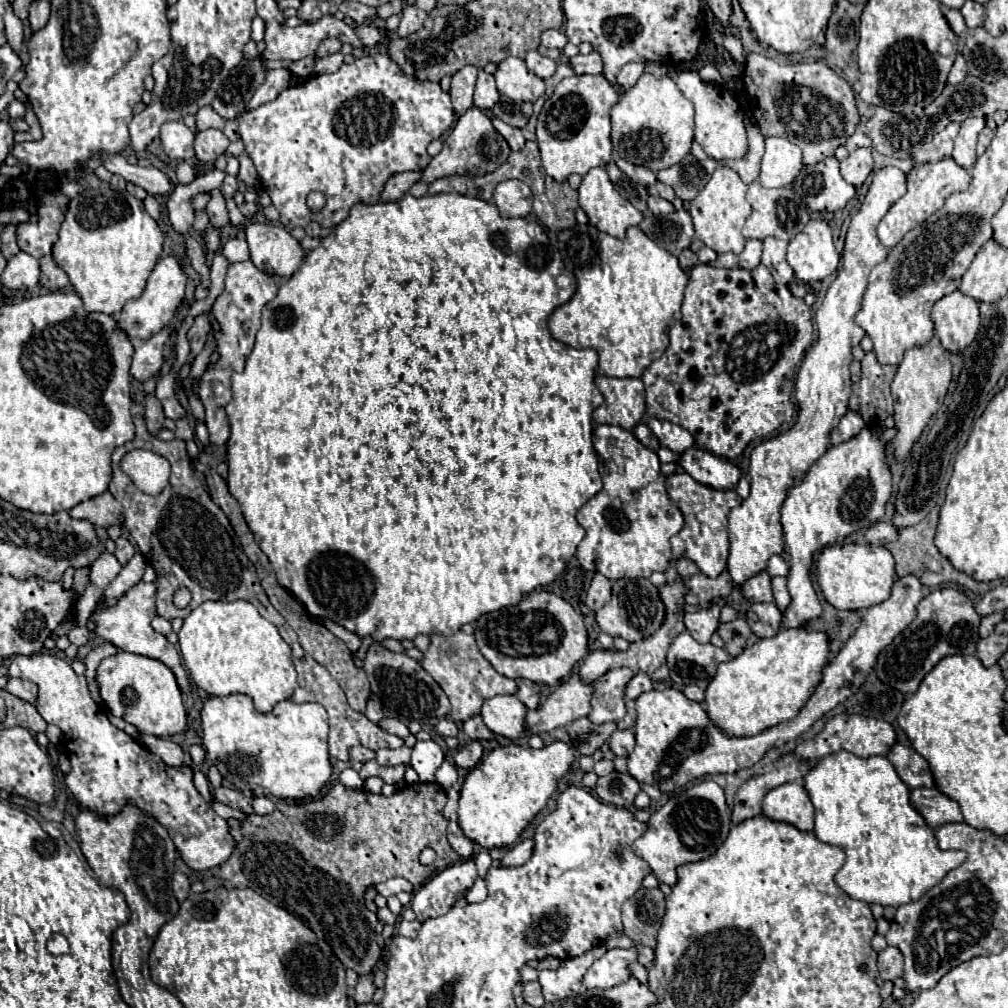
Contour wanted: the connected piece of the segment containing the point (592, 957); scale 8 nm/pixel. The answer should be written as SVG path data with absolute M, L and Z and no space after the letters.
M599 944L599 946L593 946L589 952L585 952L583 956L567 958L565 966L561 966L557 970L541 970L539 984L543 988L545 1000L555 1002L555 1000L577 996L581 990L581 980L583 980L585 972L603 954L605 954L605 946Z

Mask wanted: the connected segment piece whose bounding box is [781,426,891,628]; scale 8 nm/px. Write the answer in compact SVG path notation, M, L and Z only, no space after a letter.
M863 428L857 436L851 440L829 446L829 450L807 470L807 474L801 478L799 484L793 484L787 488L787 498L781 508L781 524L783 524L783 538L789 548L789 592L791 592L791 604L783 612L783 624L789 628L801 626L803 622L821 616L821 606L819 598L811 586L809 578L809 566L813 560L813 554L821 550L823 546L835 544L849 536L855 530L869 528L873 522L877 522L885 514L885 504L891 496L891 472L887 464L887 454L885 454L885 440L881 438L881 432L877 428Z

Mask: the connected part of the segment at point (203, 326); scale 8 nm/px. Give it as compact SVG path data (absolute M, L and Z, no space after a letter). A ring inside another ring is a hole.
M195 318L193 326L187 330L187 340L191 344L191 354L187 358L187 362L193 362L193 358L203 350L205 338L211 332L211 322L209 318Z

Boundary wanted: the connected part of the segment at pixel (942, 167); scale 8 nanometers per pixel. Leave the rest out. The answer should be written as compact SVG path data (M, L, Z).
M943 158L939 162L927 162L927 164L917 164L909 174L907 174L907 192L905 196L901 196L891 208L889 212L885 214L885 218L879 222L877 226L877 236L881 240L881 244L885 248L893 248L911 228L919 226L921 222L925 222L931 214L935 214L945 198L949 194L955 194L955 192L963 192L967 190L971 182L971 176L967 170L963 170L961 166L955 164L953 158Z

